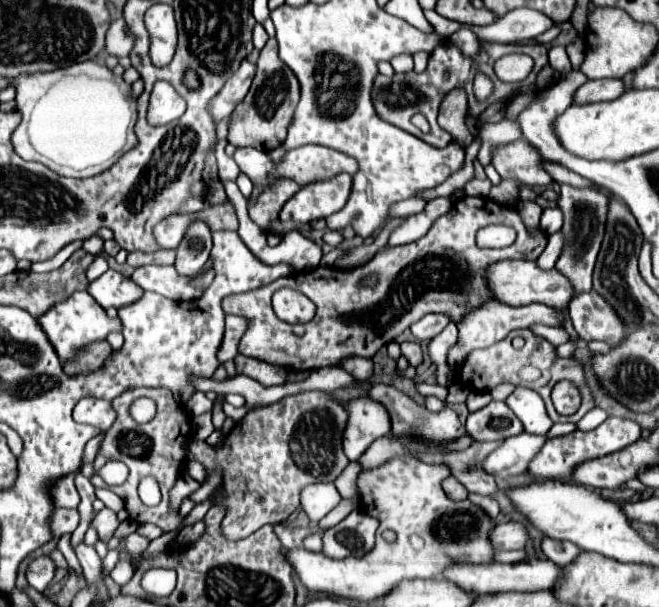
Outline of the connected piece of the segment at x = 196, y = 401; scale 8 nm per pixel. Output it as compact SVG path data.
M198 391L188 403L186 403L186 411L190 413L190 415L202 415L204 411L210 411L212 409L212 401L202 393L202 391Z

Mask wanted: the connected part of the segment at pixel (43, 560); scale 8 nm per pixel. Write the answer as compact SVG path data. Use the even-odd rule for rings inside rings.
M42 555L42 557L36 557L32 559L32 563L28 565L26 569L26 579L28 579L28 585L34 587L36 591L46 591L48 583L54 579L54 573L56 573L56 565L50 557Z

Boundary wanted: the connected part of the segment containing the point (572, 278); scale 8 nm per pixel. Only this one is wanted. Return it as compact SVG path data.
M560 185L558 209L564 215L564 225L562 225L564 247L554 267L572 283L574 297L576 297L580 293L592 291L592 269L594 269L602 239L604 239L608 197L596 189L574 189L570 185Z

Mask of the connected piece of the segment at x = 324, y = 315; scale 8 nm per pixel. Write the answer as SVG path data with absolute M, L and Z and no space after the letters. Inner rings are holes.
M462 197L462 199L454 201L452 209L448 213L444 213L442 217L438 217L434 221L434 225L430 227L430 231L414 243L400 245L400 247L382 247L374 255L374 259L370 259L366 265L360 265L356 269L318 267L316 271L296 273L296 277L290 275L290 277L276 279L274 283L260 287L256 291L246 291L246 293L226 297L222 301L222 308L227 315L242 315L242 317L250 319L246 337L242 337L242 341L240 341L242 355L262 359L262 361L268 361L274 365L286 365L286 367L292 367L298 371L312 371L312 369L320 369L320 367L340 365L340 361L344 357L352 357L352 355L372 357L384 343L394 341L394 337L398 337L404 329L408 329L412 325L412 321L418 321L426 313L446 313L454 321L460 321L460 317L464 317L466 311L476 309L484 301L492 299L490 291L486 289L486 281L484 281L486 265L490 265L492 261L500 261L500 259L536 261L538 255L544 251L544 247L546 247L546 235L542 231L538 231L536 235L528 235L518 211L514 211L510 207L502 207L502 205L482 199L482 197ZM492 223L514 227L518 233L516 241L506 249L480 249L476 245L476 231L480 227L492 225ZM368 275L378 277L374 285L364 283ZM282 287L298 287L298 291L304 293L316 305L316 315L312 321L290 325L276 317L270 301L272 301L274 291L278 291Z

